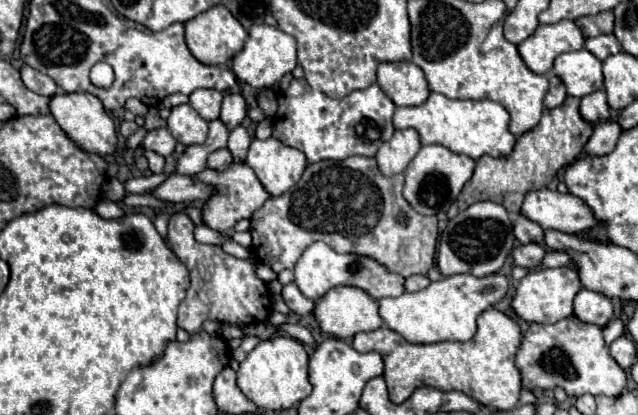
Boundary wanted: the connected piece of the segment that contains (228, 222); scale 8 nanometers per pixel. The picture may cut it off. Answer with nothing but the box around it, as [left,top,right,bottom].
[194,164,270,234]

